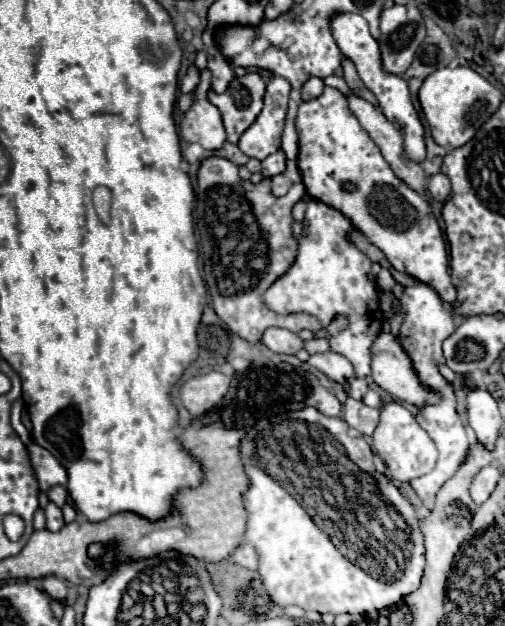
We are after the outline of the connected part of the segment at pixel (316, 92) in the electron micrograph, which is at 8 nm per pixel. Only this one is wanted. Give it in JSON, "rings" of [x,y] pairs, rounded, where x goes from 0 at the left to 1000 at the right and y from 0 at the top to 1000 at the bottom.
{"rings":[[[616,125],[616,128],[608,128],[608,131],[600,134],[596,153],[600,153],[604,163],[608,163],[608,160],[624,160],[624,157],[632,157],[632,153],[640,150],[640,141],[644,141],[644,134],[640,134],[636,125]]]}

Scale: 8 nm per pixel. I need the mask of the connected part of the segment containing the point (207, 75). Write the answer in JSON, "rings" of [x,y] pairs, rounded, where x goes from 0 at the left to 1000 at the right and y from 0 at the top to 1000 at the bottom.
{"rings":[[[406,109],[398,115],[398,134],[386,144],[386,163],[366,179],[354,211],[366,227],[390,227],[406,240],[438,240],[450,227],[442,192],[434,176],[410,160],[410,144],[418,137],[418,115]]]}

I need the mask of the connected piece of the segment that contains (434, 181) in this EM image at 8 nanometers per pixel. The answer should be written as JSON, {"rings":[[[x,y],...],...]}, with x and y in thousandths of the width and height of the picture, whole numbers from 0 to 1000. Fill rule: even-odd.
{"rings":[[[869,275],[869,278],[857,278],[857,281],[850,284],[846,304],[850,304],[850,313],[853,313],[857,319],[881,323],[885,313],[889,313],[889,307],[893,307],[893,291],[889,291],[889,284],[885,284],[881,278],[873,278],[873,275]]]}

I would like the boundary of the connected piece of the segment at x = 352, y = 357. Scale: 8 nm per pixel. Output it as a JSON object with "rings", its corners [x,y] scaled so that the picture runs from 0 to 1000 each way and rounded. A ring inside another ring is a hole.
{"rings":[[[616,319],[604,342],[604,367],[592,380],[592,409],[564,441],[556,441],[521,473],[529,492],[552,502],[612,498],[648,521],[663,502],[691,505],[691,524],[667,537],[651,537],[655,559],[683,569],[707,601],[735,597],[735,550],[754,534],[750,463],[731,444],[735,415],[691,383],[699,358],[671,335]],[[612,403],[612,409],[608,409]]]}

